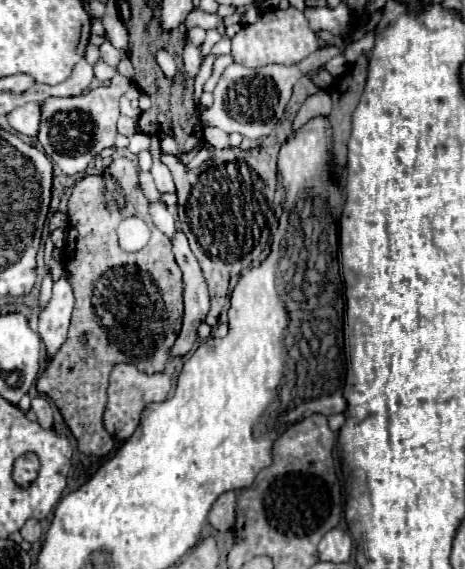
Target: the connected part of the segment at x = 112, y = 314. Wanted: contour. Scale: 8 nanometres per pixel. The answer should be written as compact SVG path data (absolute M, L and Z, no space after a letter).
M115 158L113 164L103 170L101 176L85 176L75 184L75 190L69 198L69 226L63 250L63 266L71 276L75 308L65 344L37 380L37 390L57 404L69 430L77 438L79 452L95 456L107 456L115 446L101 420L107 402L107 384L111 368L115 364L135 364L145 374L163 372L169 362L171 344L175 344L177 340L177 332L171 326L169 312L183 312L183 282L181 270L171 252L171 240L163 232L153 230L153 238L143 250L123 252L117 240L117 226L127 216L139 216L143 220L149 220L149 200L145 198L139 186L135 164L129 158Z

